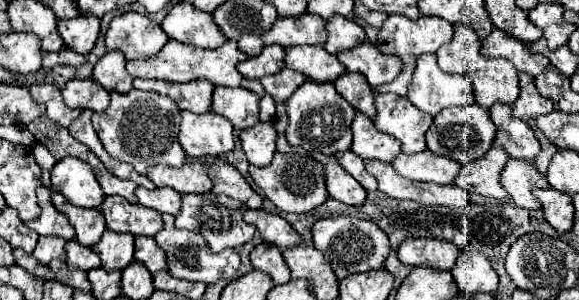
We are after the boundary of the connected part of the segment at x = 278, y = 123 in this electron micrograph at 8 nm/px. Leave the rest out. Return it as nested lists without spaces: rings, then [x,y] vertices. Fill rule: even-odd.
[[[281,69],[279,73],[275,75],[267,75],[261,79],[265,91],[275,99],[277,103],[277,113],[275,113],[275,119],[273,119],[273,125],[279,133],[279,139],[277,139],[277,151],[279,153],[289,153],[289,151],[295,151],[287,139],[285,139],[285,127],[287,127],[287,111],[285,111],[285,101],[295,93],[295,89],[305,81],[305,75],[293,71],[293,69]]]

